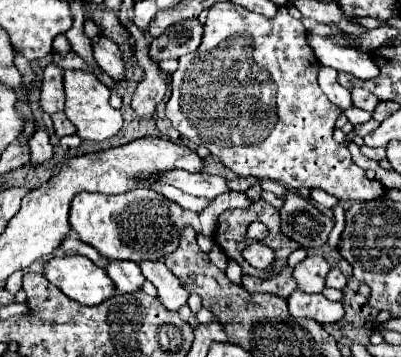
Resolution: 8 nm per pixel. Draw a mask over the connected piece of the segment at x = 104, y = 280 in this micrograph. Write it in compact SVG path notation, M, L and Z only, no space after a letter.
M55 256L45 264L45 278L79 304L95 306L117 294L107 272L87 256Z

